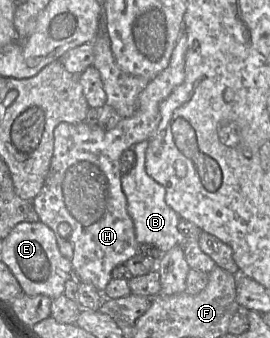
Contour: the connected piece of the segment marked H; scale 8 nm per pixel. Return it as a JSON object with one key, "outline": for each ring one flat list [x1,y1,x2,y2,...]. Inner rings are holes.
{"outline":[[183,32,168,67,150,80,140,94,135,113,122,118,113,129,106,131,98,126,89,126,86,122,64,122,55,129,50,169,33,205,39,221,54,231,59,249,71,260,74,273,81,282,93,284,101,293,113,278,113,269,139,254,134,222,128,213,127,199,122,189,121,155,137,143,148,141,157,129,160,104,185,80,187,50,188,37],[64,222,72,228,68,237,59,233,59,225]]}

